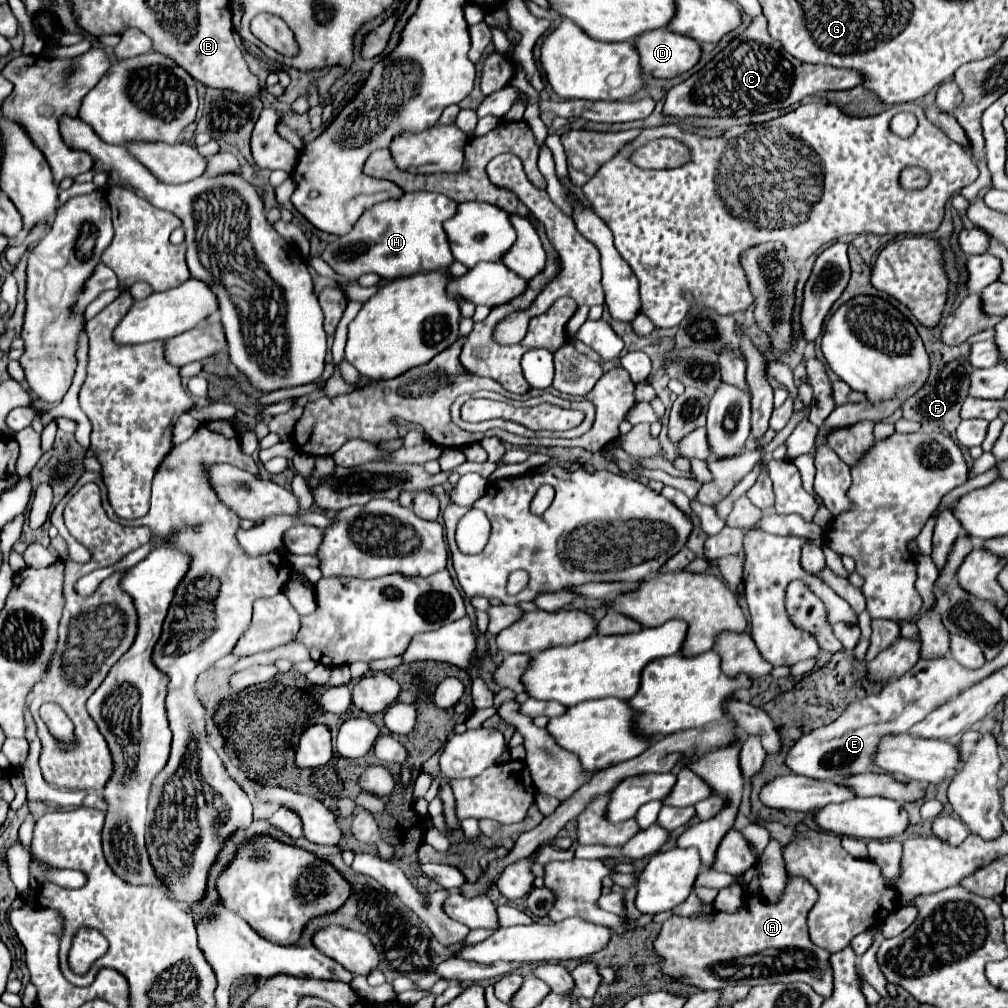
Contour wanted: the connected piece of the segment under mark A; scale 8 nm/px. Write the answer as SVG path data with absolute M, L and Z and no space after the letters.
M793 878L787 880L785 894L777 904L767 904L761 896L747 896L739 912L719 912L715 922L707 922L707 916L699 916L695 920L685 916L671 916L667 922L663 922L659 936L653 940L653 952L659 958L659 968L663 974L667 974L667 978L699 990L721 990L739 982L747 982L749 986L757 986L759 982L805 982L819 996L827 998L833 990L829 954L827 950L815 946L807 934L807 910L811 910L817 898L817 890L807 880Z

